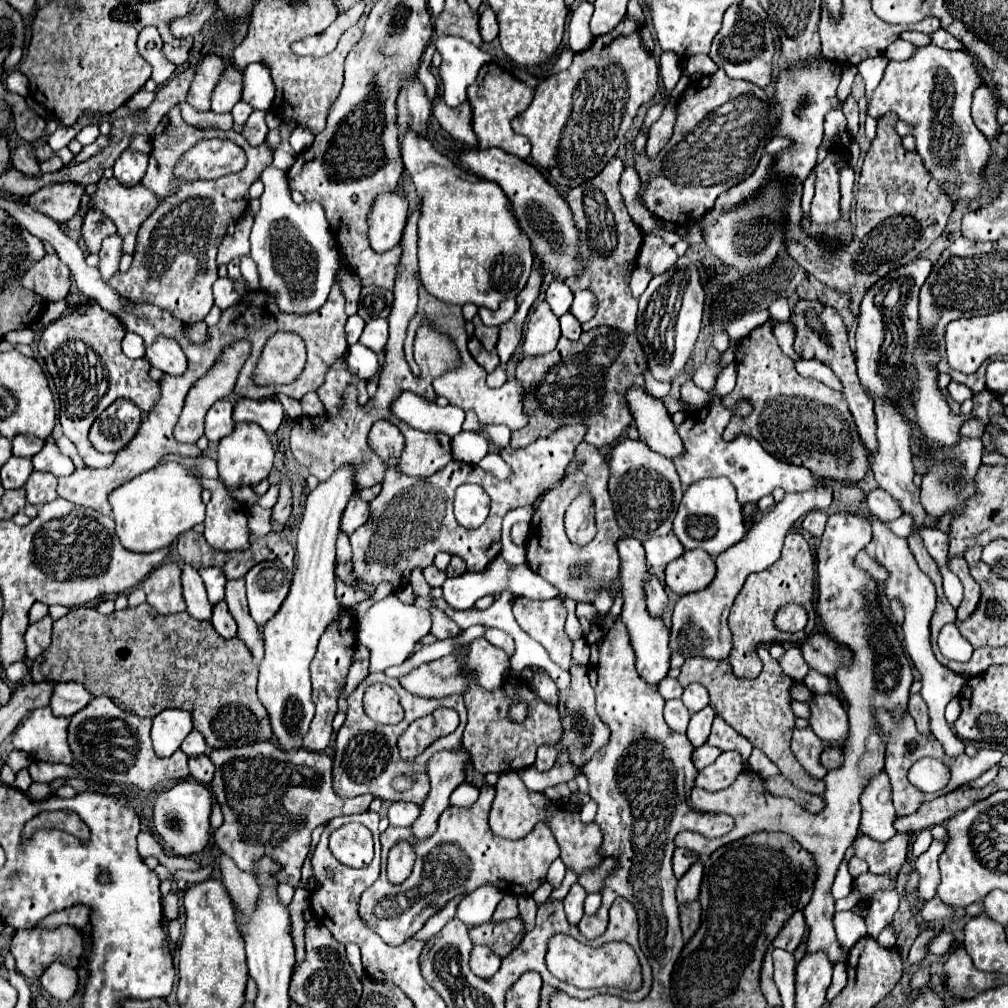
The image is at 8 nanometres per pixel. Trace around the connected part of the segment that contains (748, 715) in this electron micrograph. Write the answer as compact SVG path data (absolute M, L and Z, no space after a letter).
M762 645L758 648L758 657L764 665L762 673L756 679L740 679L732 673L732 667L728 661L708 661L704 657L692 657L686 659L686 663L680 669L680 685L686 687L690 683L702 683L710 693L710 705L716 709L716 713L740 735L744 735L754 747L764 751L768 759L780 769L792 785L796 785L802 791L808 791L812 795L824 793L824 781L810 777L796 761L796 757L790 751L790 737L794 729L794 713L792 713L792 697L790 687L792 679L780 669L778 661L770 657L769 648Z

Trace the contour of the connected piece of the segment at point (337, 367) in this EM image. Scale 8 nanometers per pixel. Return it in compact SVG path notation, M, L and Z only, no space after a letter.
M338 359L332 365L332 369L328 371L324 385L316 391L328 413L340 413L342 395L344 395L344 389L348 385L354 385L359 391L358 404L361 406L367 404L370 399L367 392L367 382L350 375L350 371L346 369L344 359Z

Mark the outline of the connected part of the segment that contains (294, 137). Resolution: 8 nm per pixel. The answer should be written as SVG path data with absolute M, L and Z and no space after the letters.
M296 127L289 137L289 143L297 154L308 149L312 141L314 141L314 135L304 127Z

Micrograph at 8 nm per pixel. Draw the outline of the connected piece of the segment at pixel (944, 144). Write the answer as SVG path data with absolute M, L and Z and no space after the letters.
M930 43L918 47L906 61L888 61L884 77L868 103L868 115L874 119L892 111L898 119L916 125L916 151L932 177L944 185L952 201L978 197L980 171L990 155L986 137L970 117L972 93L978 85L980 73L968 53L948 51Z

